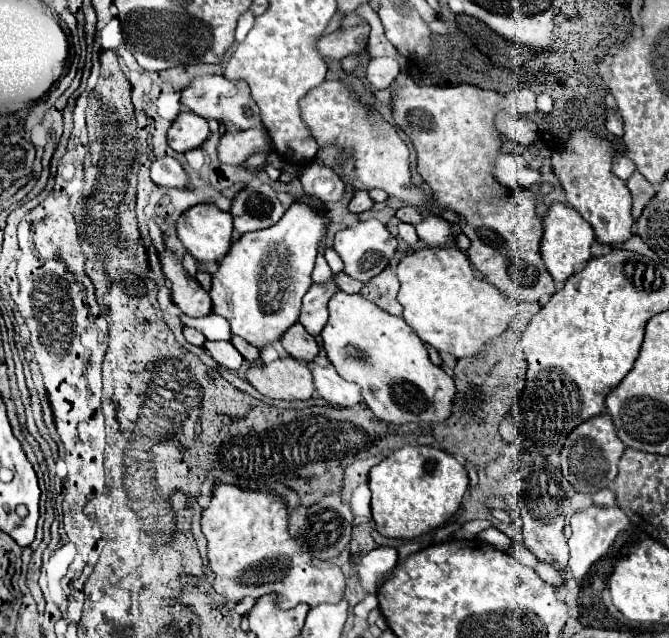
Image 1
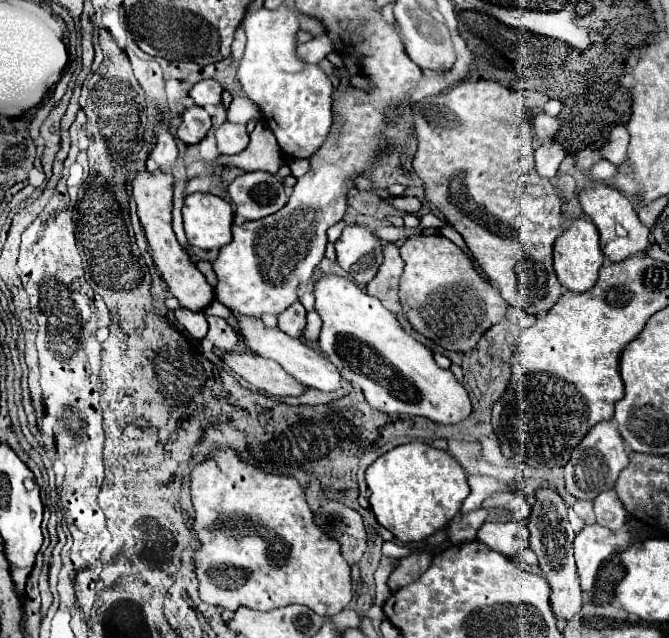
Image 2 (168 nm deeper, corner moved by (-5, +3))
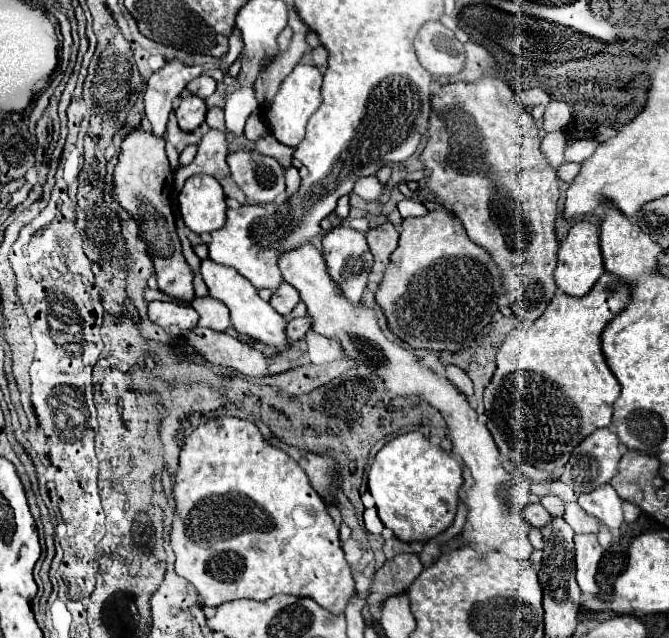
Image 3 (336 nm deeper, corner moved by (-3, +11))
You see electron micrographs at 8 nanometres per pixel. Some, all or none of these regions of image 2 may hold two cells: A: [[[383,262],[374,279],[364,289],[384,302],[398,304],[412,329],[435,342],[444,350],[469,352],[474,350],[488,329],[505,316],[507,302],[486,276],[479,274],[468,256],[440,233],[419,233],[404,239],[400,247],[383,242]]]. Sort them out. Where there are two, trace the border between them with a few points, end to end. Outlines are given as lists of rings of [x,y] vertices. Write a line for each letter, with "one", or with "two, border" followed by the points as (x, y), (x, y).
A: two, border (399, 247), (398, 252), (403, 267), (398, 277), (398, 293)

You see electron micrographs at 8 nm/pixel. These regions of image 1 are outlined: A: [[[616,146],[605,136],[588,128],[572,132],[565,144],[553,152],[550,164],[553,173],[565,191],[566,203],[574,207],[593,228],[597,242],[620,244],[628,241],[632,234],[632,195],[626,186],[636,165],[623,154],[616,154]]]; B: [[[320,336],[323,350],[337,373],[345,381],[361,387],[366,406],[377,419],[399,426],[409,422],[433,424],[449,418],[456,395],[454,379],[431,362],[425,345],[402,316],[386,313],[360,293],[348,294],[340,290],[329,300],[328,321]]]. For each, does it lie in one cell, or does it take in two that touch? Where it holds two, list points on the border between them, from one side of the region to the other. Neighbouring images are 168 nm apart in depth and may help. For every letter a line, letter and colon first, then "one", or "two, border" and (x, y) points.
A: two, border (617, 155), (612, 162), (611, 170), (626, 181)
B: one

